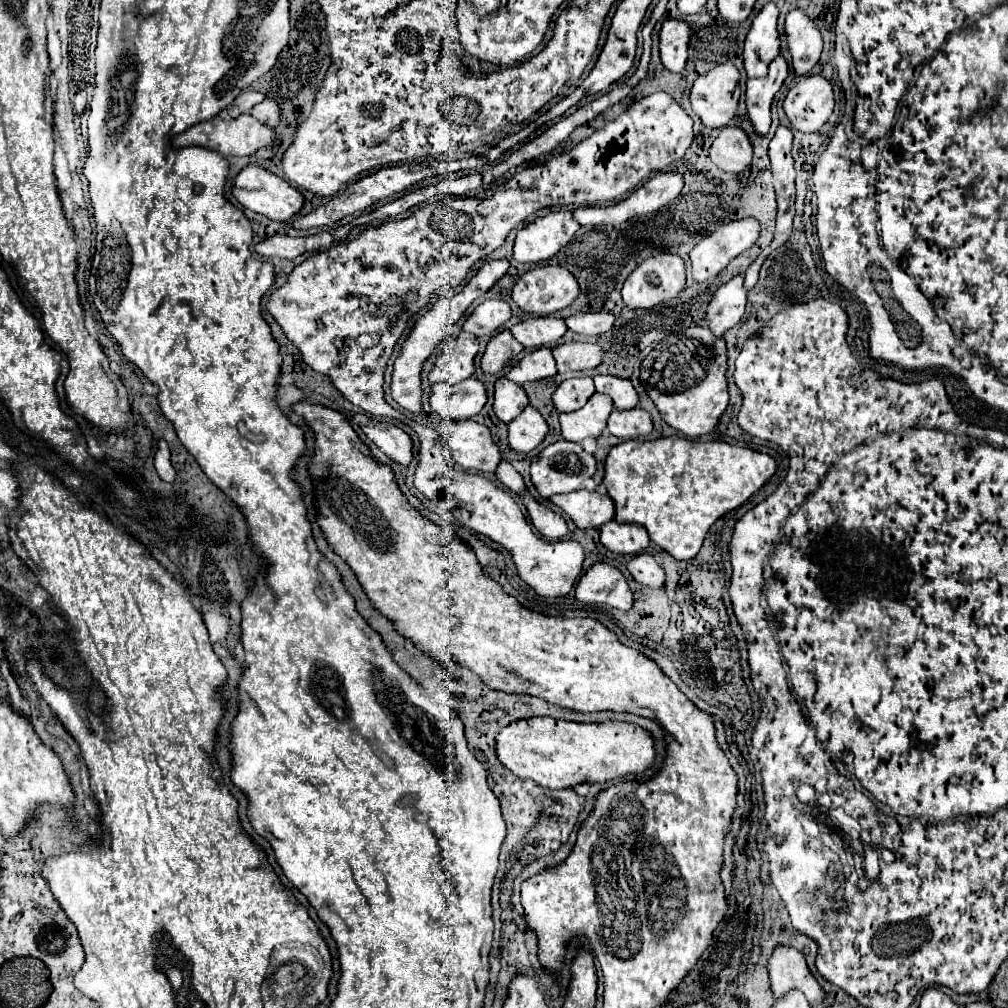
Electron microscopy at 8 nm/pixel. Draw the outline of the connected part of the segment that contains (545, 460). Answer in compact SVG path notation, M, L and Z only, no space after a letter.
M560 439L552 445L548 445L534 461L532 461L532 469L530 469L530 475L532 475L532 483L534 487L538 489L538 493L548 499L550 495L556 495L556 493L570 493L570 491L576 491L582 487L582 483L586 479L590 479L592 475L596 473L596 459L592 455L588 455L582 445L576 445L572 441L566 441L566 439Z

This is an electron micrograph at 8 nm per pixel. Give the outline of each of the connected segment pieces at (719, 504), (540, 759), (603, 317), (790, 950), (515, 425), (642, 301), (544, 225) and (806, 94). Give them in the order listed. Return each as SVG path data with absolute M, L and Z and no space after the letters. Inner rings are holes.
M660 437L660 439L654 439L654 441L624 441L620 445L614 445L608 453L608 459L606 459L606 475L604 475L604 485L608 489L608 495L614 499L614 505L616 505L616 521L620 523L638 523L642 527L648 529L648 535L650 539L660 545L664 551L668 551L674 559L692 559L696 557L696 553L702 549L702 543L704 543L704 537L706 533L710 531L710 527L726 513L734 511L736 507L740 507L742 503L746 503L772 475L776 473L776 461L774 457L766 455L766 453L758 453L758 451L752 451L748 447L738 447L738 445L730 445L730 443L724 443L724 441L690 441L690 439L684 439L684 437Z
M532 717L504 727L496 735L498 759L520 779L532 779L548 789L572 789L580 783L604 783L626 775L642 775L656 761L650 731L620 721L574 723L552 717Z
M600 311L600 313L578 313L566 319L568 329L578 335L602 335L614 325L614 315Z
M786 945L776 947L768 961L768 971L776 999L784 999L788 991L798 989L806 995L810 1005L824 1003L826 991L810 973L802 953L796 951L794 947L786 947Z
M528 405L514 421L508 423L508 445L514 451L528 453L536 449L548 433L548 423L538 409Z
M660 253L660 255L654 255L646 261L642 261L630 275L628 279L624 281L624 287L622 287L622 299L624 299L624 305L628 309L652 309L664 301L670 301L674 299L680 291L686 289L686 267L684 267L684 261L676 255L670 255L670 253Z
M556 211L548 213L546 217L540 217L532 223L528 223L524 229L518 231L516 243L514 243L514 259L520 263L540 263L550 257L554 257L580 229L580 225L572 219L572 211Z
M822 75L800 79L784 99L784 113L792 127L802 133L818 131L834 109L832 85Z

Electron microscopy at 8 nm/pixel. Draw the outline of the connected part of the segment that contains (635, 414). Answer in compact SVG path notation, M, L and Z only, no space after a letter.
M634 407L628 411L614 409L608 419L608 431L620 439L646 437L652 433L652 429L654 429L654 425L652 425L650 415L640 407Z

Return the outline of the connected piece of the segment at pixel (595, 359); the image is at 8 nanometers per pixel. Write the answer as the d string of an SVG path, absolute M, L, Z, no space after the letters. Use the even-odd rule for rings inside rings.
M564 343L554 347L552 353L560 373L588 371L602 363L602 351L592 343Z

